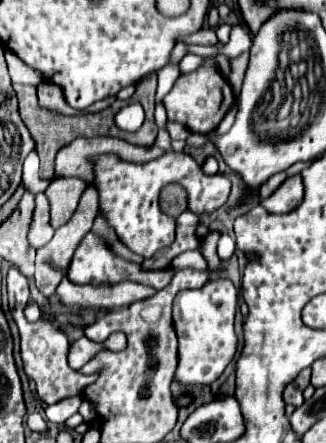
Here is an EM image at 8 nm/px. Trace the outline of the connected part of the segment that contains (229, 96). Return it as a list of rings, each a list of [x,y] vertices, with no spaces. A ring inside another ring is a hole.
[[[213,55],[203,57],[203,65],[187,75],[181,75],[175,81],[173,89],[169,91],[169,95],[163,99],[169,121],[181,123],[189,131],[201,133],[201,135],[215,131],[217,125],[227,115],[227,111],[231,109],[231,105],[235,105],[235,93],[233,93],[229,81],[223,77],[223,73],[219,73],[219,69],[215,67],[213,59],[215,59]]]

